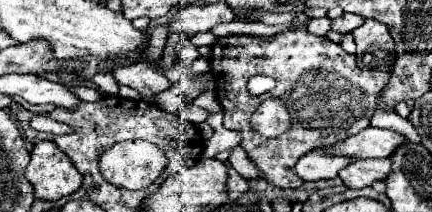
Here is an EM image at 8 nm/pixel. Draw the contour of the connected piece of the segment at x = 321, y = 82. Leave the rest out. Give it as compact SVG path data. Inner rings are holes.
M304 28L282 32L272 42L262 42L254 36L222 36L212 46L210 68L224 110L224 128L242 134L242 148L248 158L268 182L284 190L300 188L304 184L294 170L302 154L346 140L370 126L376 98L390 78L390 72L360 70L354 54L344 52L340 44L330 42L324 36L314 36ZM256 74L272 76L278 86L270 94L250 96L246 84ZM270 96L286 100L292 126L288 134L278 138L254 138L250 116L258 104Z

